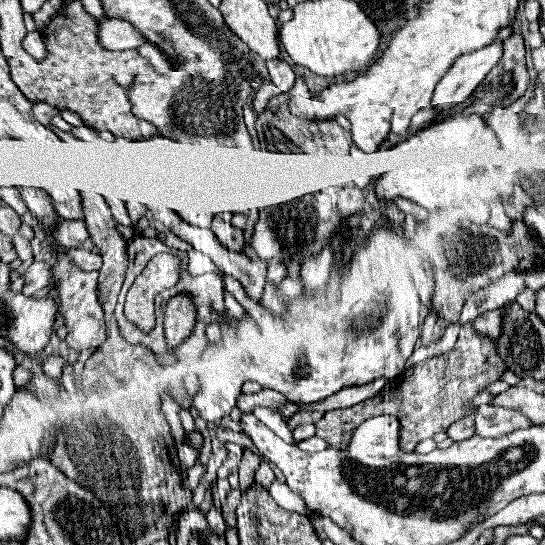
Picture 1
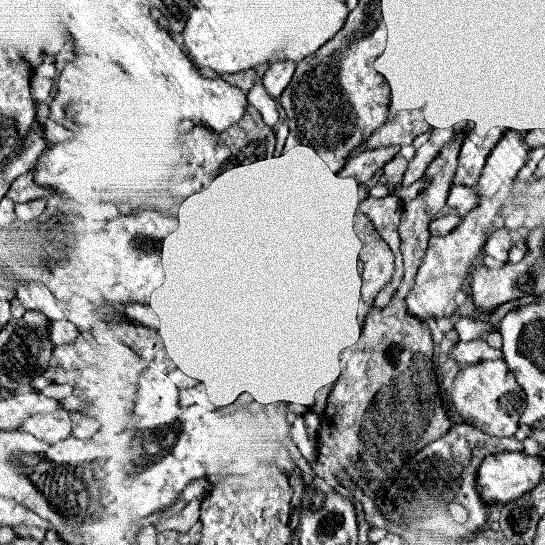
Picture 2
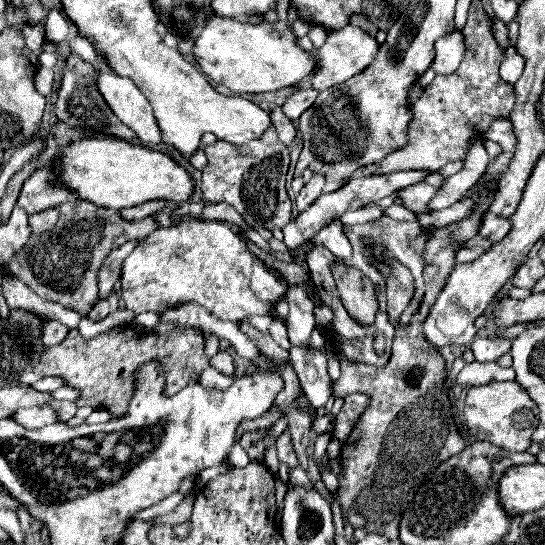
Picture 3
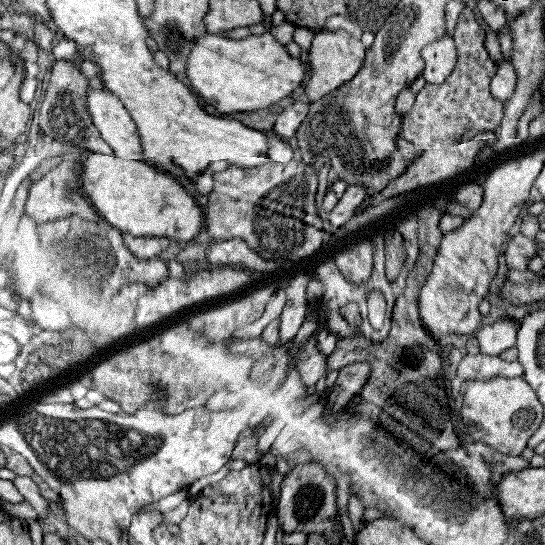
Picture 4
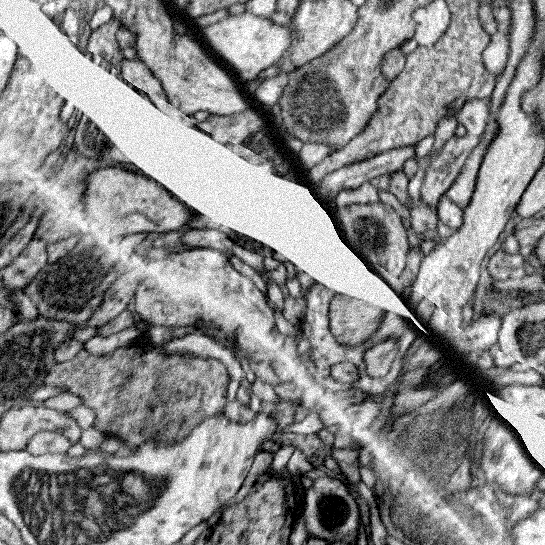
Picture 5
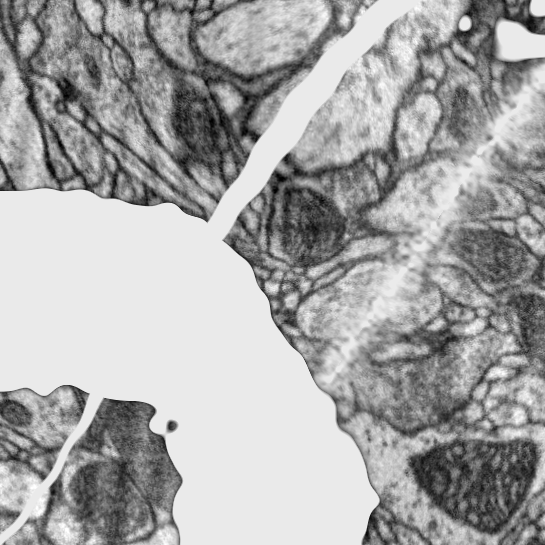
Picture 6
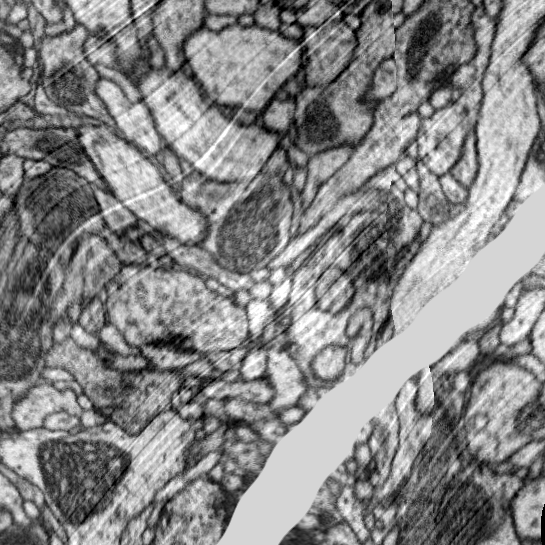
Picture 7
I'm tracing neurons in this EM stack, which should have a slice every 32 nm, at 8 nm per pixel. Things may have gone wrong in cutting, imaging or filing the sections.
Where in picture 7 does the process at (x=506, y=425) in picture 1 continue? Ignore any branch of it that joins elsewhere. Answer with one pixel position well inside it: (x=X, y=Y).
(x=62, y=421)

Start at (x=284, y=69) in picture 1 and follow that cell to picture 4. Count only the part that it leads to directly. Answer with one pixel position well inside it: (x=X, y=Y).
(x=291, y=118)

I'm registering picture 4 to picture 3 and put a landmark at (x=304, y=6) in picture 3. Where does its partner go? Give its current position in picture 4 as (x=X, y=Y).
(x=287, y=11)

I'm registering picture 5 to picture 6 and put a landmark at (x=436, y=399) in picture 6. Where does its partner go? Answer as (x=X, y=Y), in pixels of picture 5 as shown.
(x=139, y=415)

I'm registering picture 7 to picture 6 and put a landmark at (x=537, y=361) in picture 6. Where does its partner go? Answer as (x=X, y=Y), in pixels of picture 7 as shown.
(x=29, y=376)

